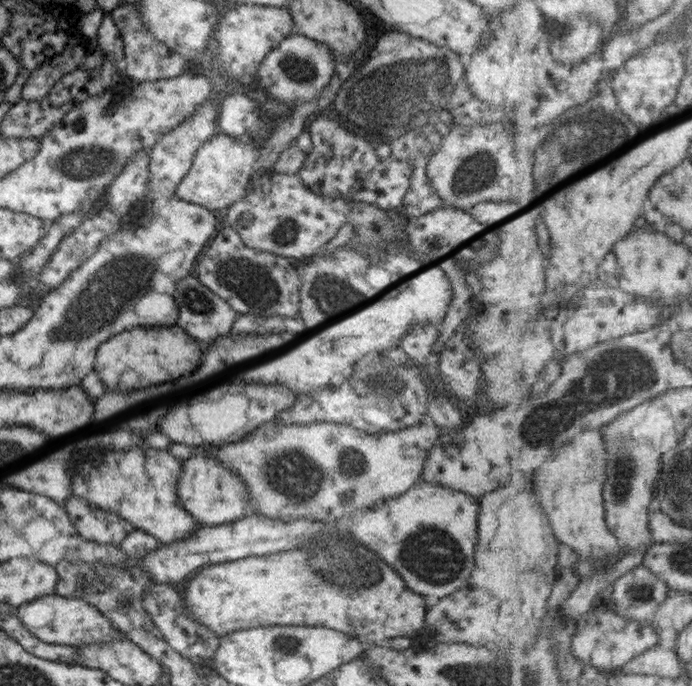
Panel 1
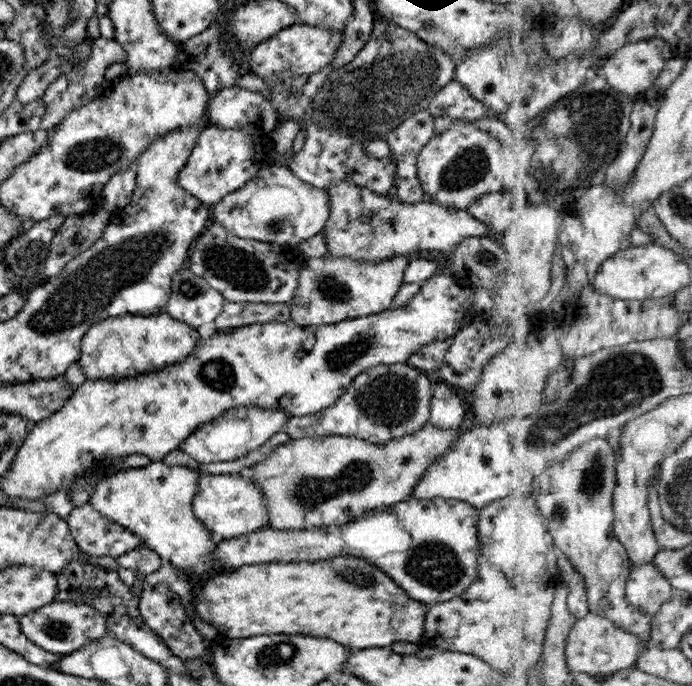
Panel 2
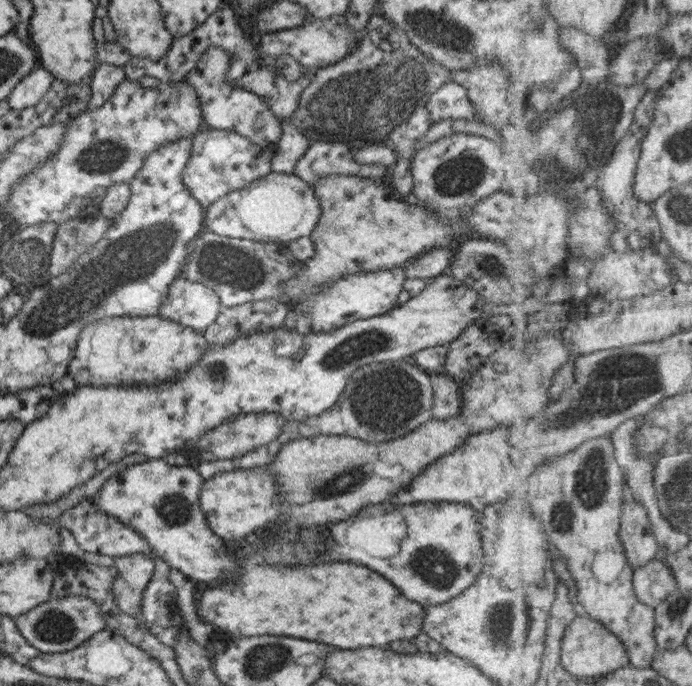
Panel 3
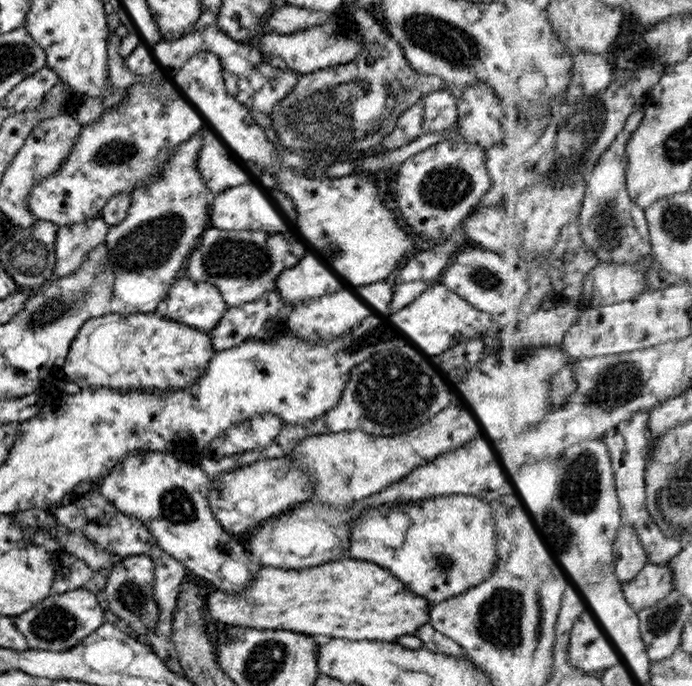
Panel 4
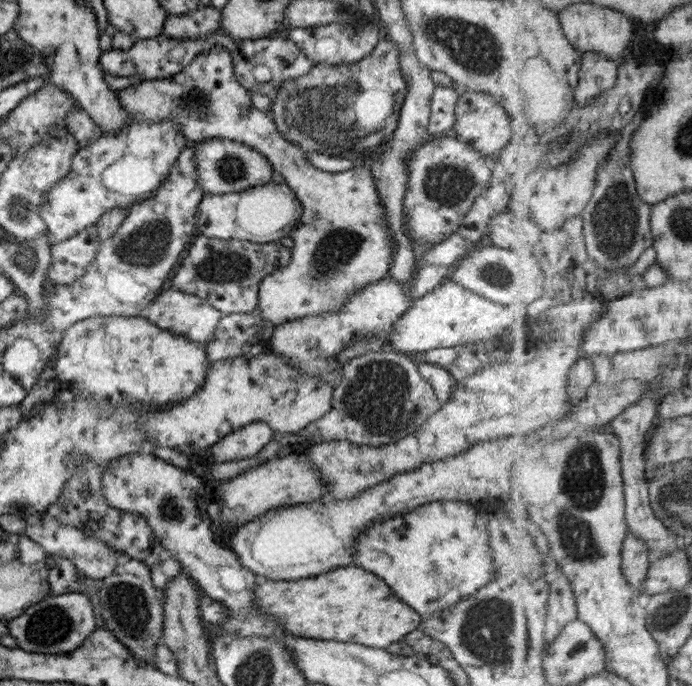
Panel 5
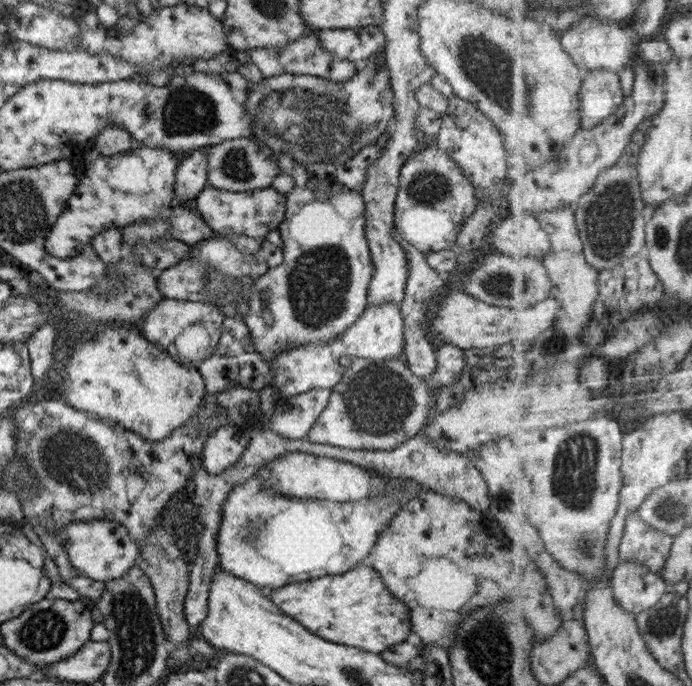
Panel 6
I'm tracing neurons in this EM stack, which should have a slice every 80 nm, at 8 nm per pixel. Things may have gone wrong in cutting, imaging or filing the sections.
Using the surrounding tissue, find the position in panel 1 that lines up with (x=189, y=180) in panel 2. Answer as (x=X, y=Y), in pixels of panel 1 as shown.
(x=194, y=189)

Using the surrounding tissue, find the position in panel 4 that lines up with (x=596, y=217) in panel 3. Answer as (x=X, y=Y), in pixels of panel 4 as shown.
(x=588, y=223)

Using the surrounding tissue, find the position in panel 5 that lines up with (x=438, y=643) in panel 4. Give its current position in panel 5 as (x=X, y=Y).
(x=430, y=649)

